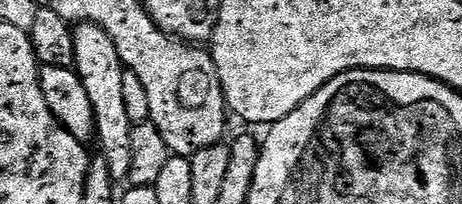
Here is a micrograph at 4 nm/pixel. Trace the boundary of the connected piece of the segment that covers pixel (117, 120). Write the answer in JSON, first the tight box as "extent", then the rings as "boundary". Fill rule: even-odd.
{"extent":[73,22,133,181],"boundary":[[[81,22],[73,29],[75,38],[75,69],[78,78],[87,90],[87,98],[91,98],[91,110],[95,110],[95,137],[99,154],[107,162],[107,170],[111,170],[114,181],[126,179],[131,170],[131,130],[133,118],[127,114],[123,103],[123,74],[125,63],[119,58],[119,50],[115,50],[115,42],[107,38],[107,34],[99,26],[90,22]]]}

